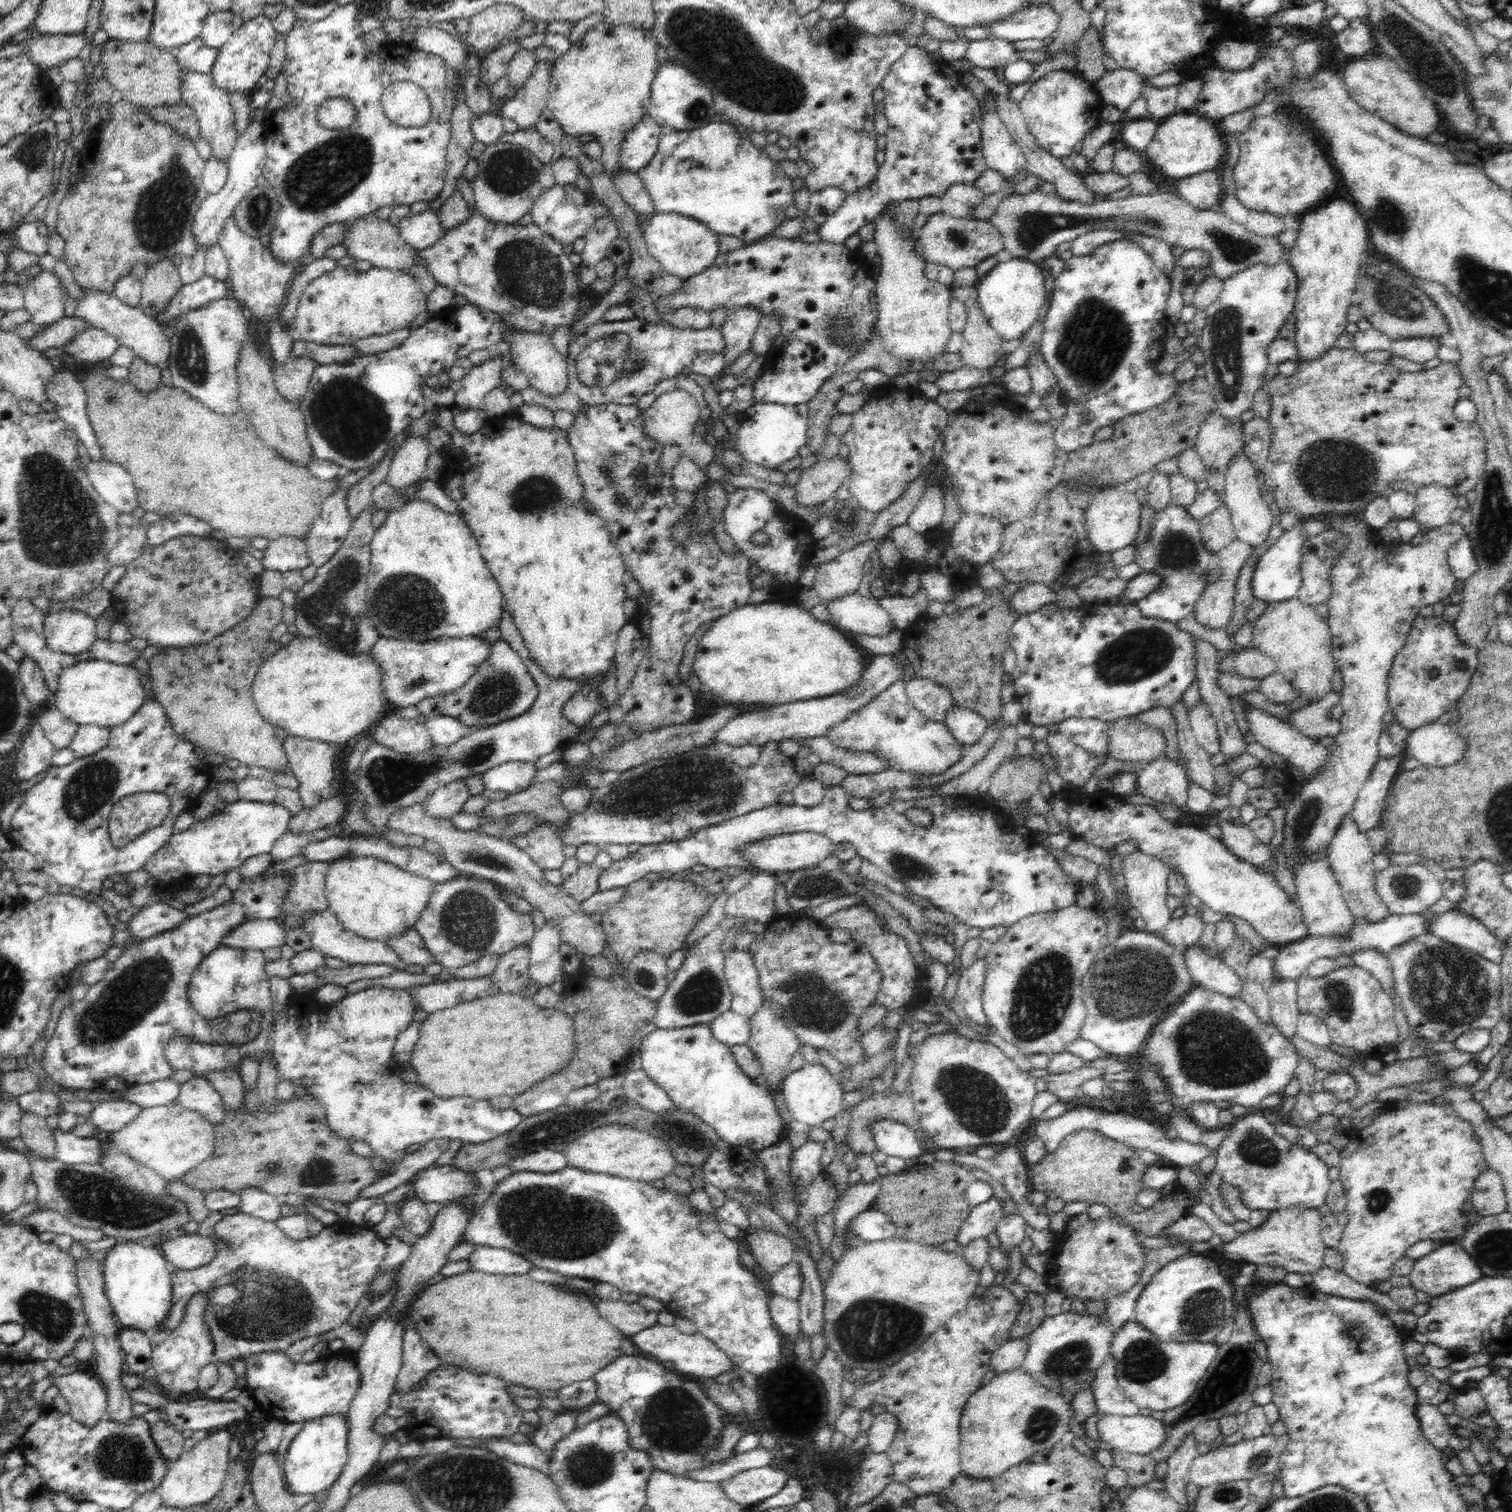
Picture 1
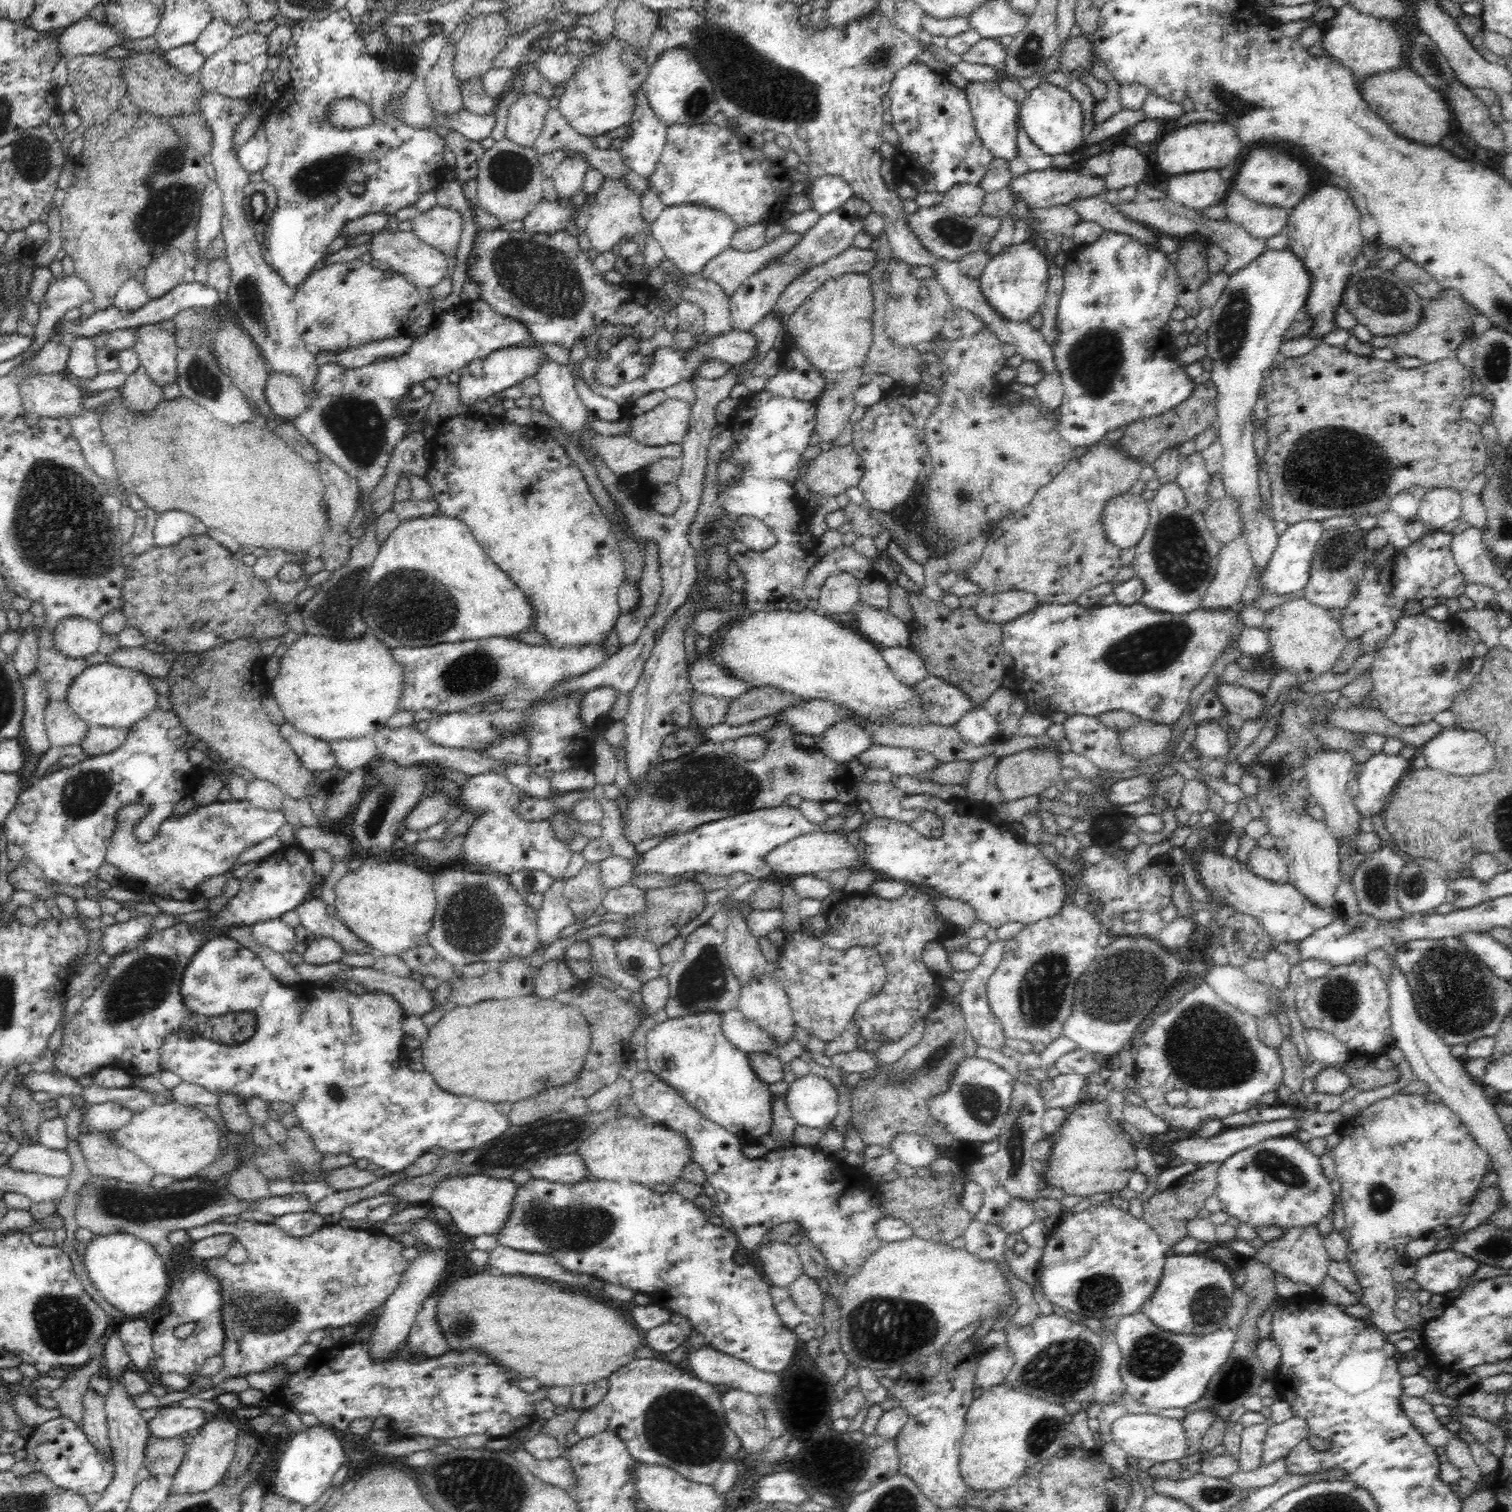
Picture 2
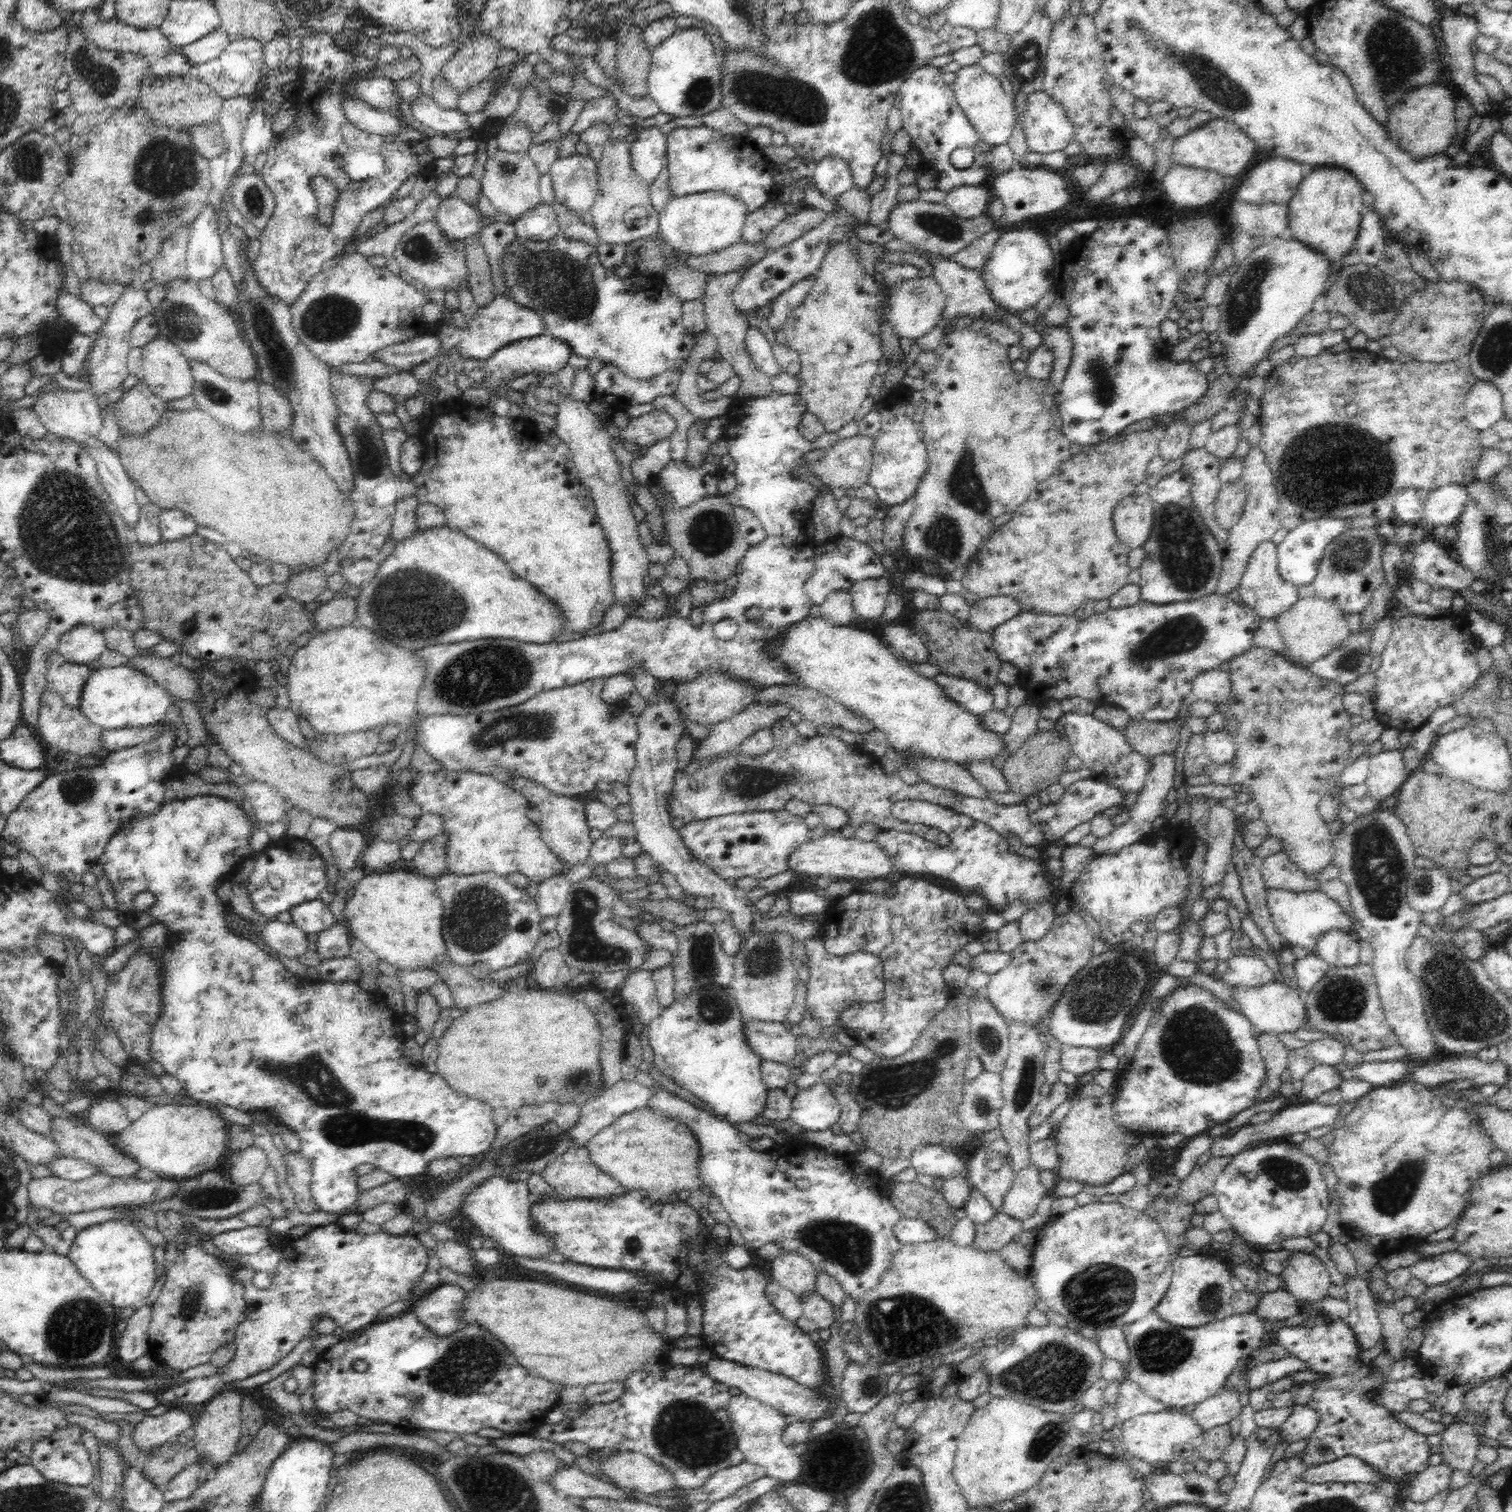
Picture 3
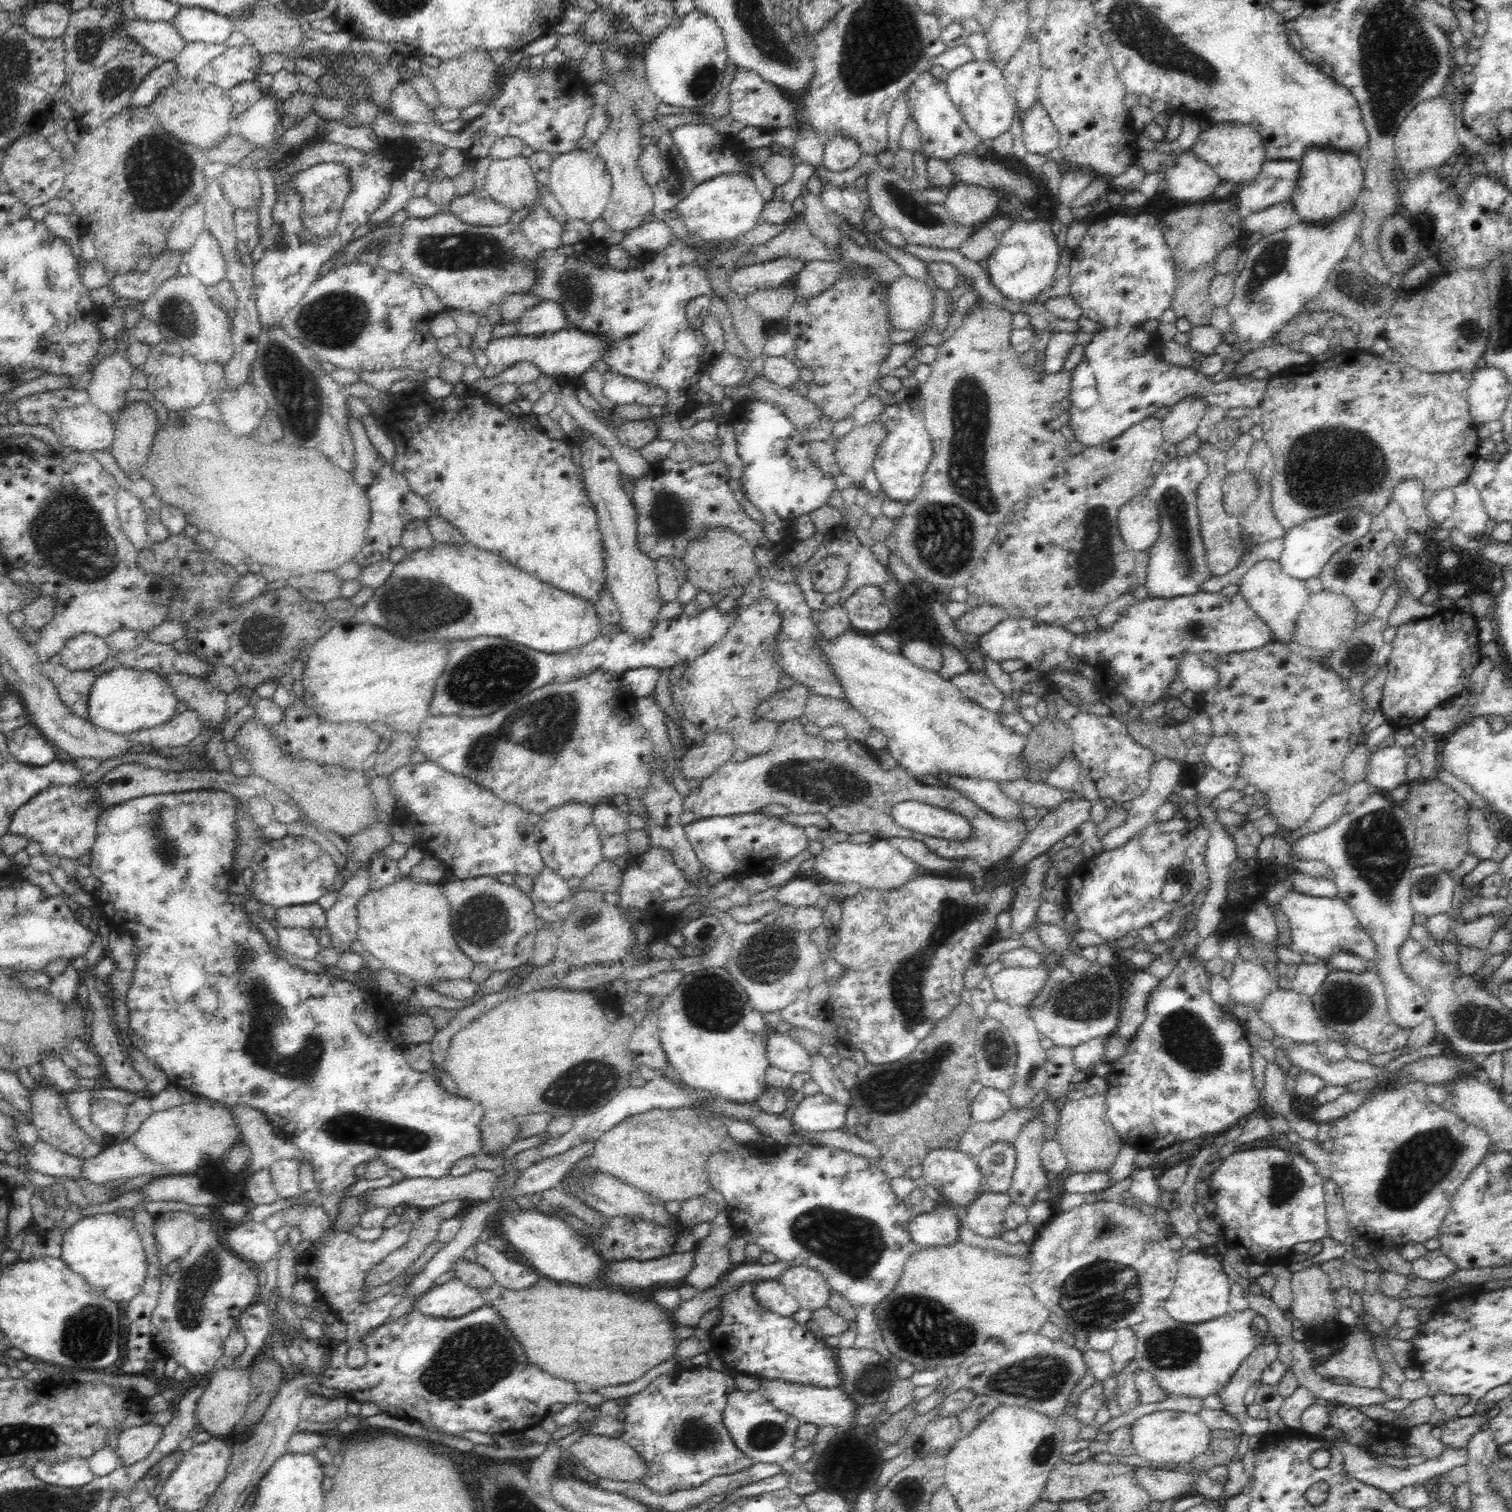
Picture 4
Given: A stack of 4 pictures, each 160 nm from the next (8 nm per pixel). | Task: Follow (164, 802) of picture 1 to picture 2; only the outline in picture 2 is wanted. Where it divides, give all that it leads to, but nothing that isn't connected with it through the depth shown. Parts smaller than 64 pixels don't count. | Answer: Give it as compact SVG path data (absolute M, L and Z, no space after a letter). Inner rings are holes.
M248 800L216 801L187 813L172 813L156 836L145 843L138 841L132 826L114 828L105 861L120 871L121 886L164 899L189 900L198 896L198 884L218 874L229 874L242 852L274 836L286 822L283 811L256 808Z

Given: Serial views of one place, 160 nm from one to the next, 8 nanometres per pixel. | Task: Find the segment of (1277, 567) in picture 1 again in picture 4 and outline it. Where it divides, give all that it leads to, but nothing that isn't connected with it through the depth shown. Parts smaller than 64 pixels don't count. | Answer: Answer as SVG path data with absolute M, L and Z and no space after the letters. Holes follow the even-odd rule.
M1348 507L1324 516L1317 516L1298 524L1283 536L1283 551L1279 558L1281 569L1296 580L1308 580L1318 577L1332 554L1346 546L1352 540L1358 540L1368 534L1372 524L1372 513L1362 507Z

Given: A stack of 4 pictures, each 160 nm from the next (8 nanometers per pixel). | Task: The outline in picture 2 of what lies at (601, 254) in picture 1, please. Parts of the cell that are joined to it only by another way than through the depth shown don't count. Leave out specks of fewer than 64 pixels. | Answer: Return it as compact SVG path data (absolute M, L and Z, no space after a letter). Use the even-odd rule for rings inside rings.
M606 177L599 189L595 192L595 198L589 208L589 220L586 232L590 238L591 249L602 252L611 251L614 246L619 246L626 236L645 235L653 236L652 223L648 223L640 211L640 195L620 179Z

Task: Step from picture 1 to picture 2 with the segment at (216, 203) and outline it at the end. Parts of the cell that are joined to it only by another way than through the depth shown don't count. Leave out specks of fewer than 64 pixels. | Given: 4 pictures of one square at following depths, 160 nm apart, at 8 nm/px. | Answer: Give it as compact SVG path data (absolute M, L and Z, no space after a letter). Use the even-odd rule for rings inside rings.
M263 121L256 132L243 144L237 154L237 159L248 174L258 172L266 164L270 143Z

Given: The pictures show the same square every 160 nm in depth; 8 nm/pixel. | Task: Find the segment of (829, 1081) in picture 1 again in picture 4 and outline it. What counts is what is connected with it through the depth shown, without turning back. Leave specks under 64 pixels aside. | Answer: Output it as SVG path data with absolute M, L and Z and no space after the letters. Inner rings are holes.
M820 1092L806 1096L791 1114L797 1128L808 1132L832 1132L845 1126L847 1106Z

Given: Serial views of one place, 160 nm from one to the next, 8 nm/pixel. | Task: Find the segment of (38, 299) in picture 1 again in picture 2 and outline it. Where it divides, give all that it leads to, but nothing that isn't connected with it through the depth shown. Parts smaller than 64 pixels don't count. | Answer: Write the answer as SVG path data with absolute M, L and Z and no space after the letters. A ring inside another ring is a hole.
M76 275L50 281L44 301L39 304L40 319L36 322L32 347L28 347L16 360L26 360L37 353L45 342L50 341L53 327L62 322L65 314L79 308L86 302L93 302L92 289L88 282Z

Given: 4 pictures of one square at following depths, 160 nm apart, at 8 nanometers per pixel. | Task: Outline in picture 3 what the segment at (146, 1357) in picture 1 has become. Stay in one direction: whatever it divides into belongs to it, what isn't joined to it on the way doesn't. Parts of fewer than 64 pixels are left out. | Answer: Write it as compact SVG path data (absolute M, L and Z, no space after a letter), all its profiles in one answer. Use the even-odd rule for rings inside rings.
M142 1302L130 1318L121 1320L122 1337L118 1340L118 1358L124 1364L134 1362L150 1350L149 1326L152 1320L153 1305Z

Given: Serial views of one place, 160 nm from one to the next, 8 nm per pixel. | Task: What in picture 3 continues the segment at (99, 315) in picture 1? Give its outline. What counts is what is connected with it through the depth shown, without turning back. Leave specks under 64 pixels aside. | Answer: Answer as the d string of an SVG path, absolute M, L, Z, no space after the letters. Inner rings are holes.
M157 335L142 346L143 382L162 400L170 402L190 396L194 378L189 360L173 342Z

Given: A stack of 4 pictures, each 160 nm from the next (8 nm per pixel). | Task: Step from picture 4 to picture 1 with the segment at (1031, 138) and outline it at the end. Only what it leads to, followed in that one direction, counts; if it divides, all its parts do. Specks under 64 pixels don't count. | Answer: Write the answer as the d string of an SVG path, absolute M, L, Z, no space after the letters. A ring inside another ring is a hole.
M1052 70L1038 78L1030 87L1023 99L1019 102L1024 125L1037 143L1056 158L1074 154L1074 146L1078 144L1101 121L1101 112L1104 108L1103 100L1095 91L1094 83L1084 80L1075 70Z

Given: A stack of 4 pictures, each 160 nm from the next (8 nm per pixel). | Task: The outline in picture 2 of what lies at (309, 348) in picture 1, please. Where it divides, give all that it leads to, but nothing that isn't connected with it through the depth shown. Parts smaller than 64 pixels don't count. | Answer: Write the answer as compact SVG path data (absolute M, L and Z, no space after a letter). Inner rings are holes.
M404 334L394 338L362 344L358 348L346 348L340 352L321 352L327 354L331 363L345 366L346 368L361 368L368 366L376 360L394 358L400 354L406 354L412 346L413 336Z

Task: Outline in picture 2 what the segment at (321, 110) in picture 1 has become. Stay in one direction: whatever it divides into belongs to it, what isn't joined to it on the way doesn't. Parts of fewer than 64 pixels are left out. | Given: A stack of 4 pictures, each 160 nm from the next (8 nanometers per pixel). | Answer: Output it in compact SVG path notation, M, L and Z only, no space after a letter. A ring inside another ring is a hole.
M355 98L335 99L328 106L326 117L334 127L351 129L372 124L370 107Z

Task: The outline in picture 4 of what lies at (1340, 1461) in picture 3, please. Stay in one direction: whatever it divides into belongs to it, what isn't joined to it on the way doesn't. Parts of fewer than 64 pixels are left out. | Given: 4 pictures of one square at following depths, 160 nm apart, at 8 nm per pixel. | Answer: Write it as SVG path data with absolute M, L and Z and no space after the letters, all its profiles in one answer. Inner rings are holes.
M1336 1436L1334 1442L1342 1453L1344 1453L1344 1469L1346 1469L1346 1473L1351 1478L1356 1478L1356 1480L1367 1486L1378 1488L1387 1493L1393 1493L1408 1486L1431 1483L1431 1479L1434 1479L1438 1474L1444 1474L1456 1468L1464 1468L1466 1462L1468 1462L1467 1449L1444 1446L1443 1452L1438 1457L1430 1457L1420 1464L1412 1465L1404 1469L1388 1466L1387 1464L1380 1464L1375 1458L1369 1455L1368 1451L1354 1444L1350 1444L1348 1441L1344 1441L1340 1436Z

